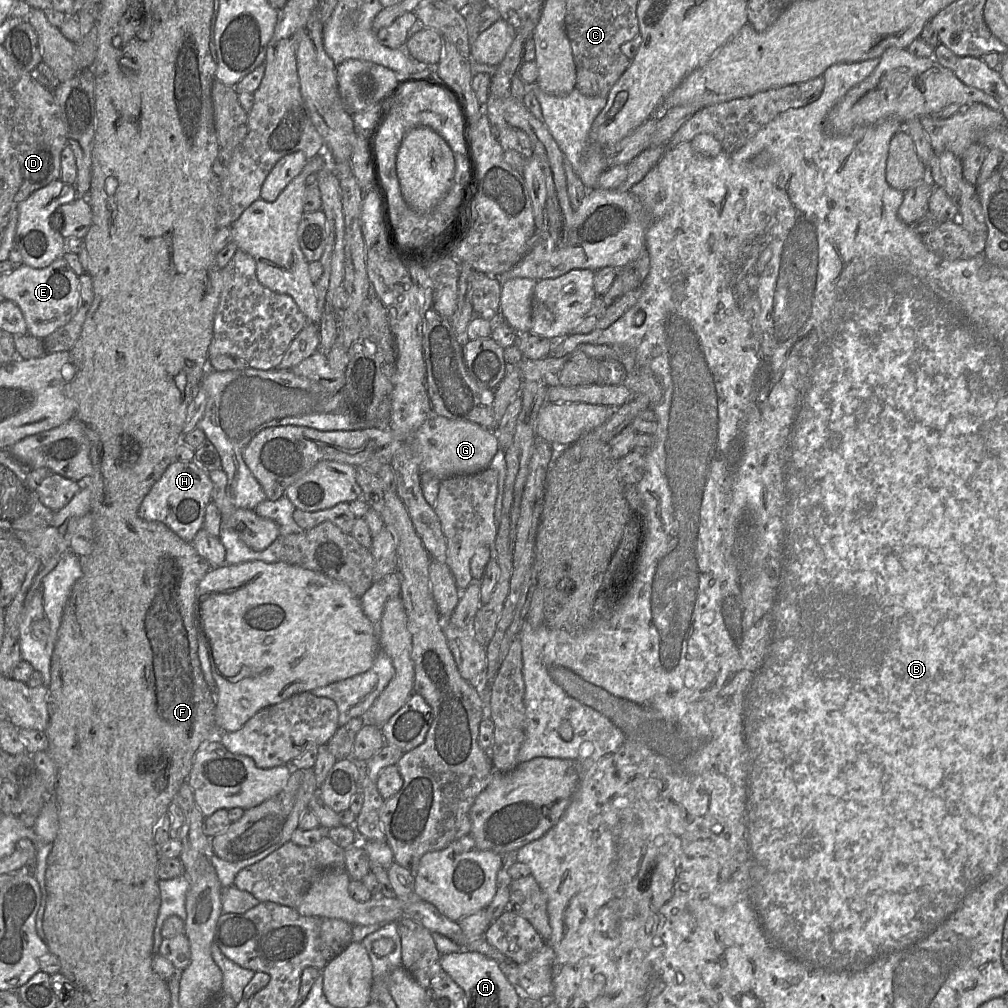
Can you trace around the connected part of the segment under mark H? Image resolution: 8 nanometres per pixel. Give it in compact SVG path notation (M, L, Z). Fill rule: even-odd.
M174 460L144 497L139 516L148 521L162 522L181 539L191 542L203 527L206 506L211 501L213 483L209 472L195 460Z

